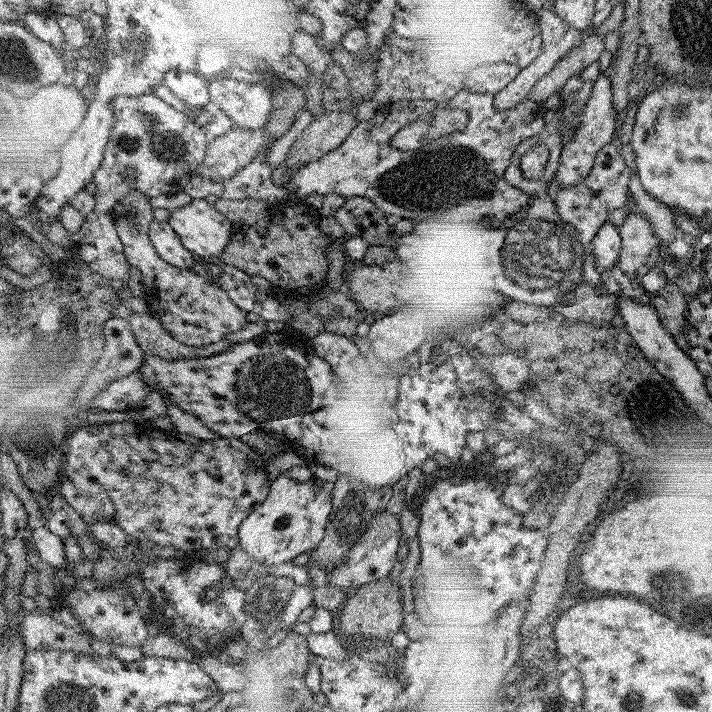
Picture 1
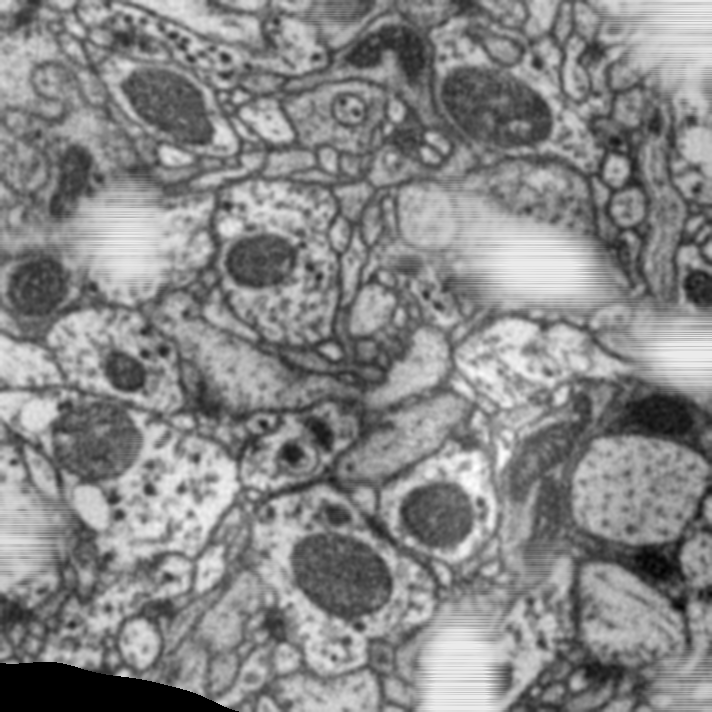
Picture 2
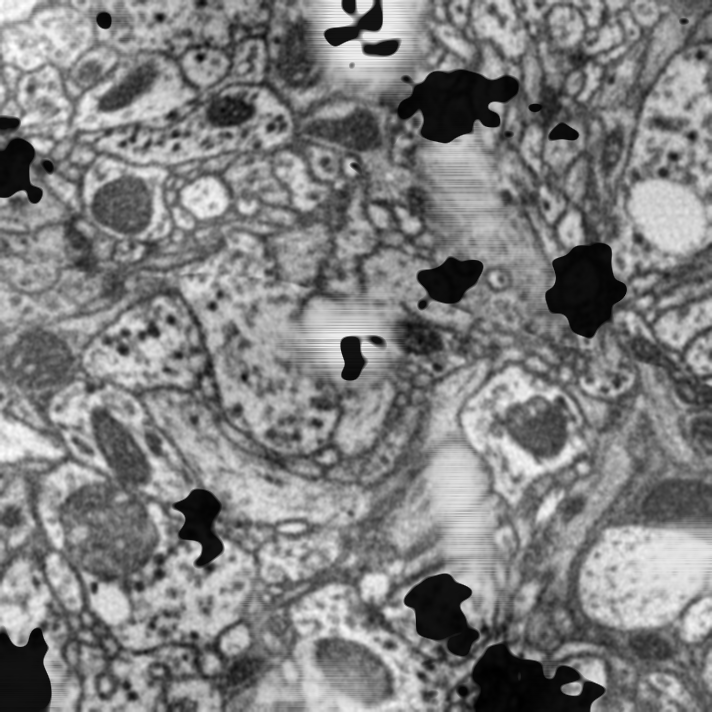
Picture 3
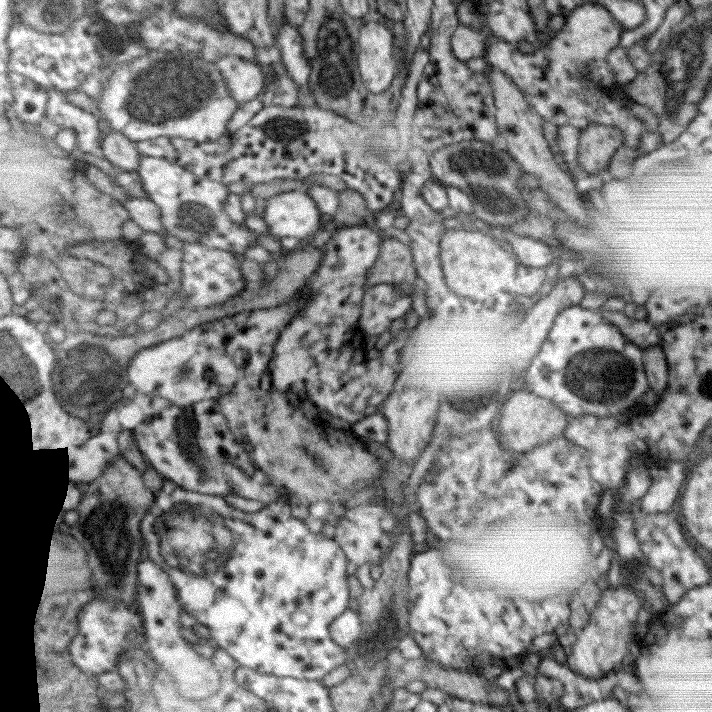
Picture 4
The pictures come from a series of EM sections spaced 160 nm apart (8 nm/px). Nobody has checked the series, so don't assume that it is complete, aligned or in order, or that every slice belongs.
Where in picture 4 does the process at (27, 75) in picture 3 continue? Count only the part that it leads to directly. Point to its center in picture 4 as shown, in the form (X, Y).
(69, 117)

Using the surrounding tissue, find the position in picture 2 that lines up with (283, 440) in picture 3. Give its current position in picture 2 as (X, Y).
(277, 321)

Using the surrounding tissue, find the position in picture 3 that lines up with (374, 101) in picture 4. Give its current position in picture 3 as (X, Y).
(343, 105)

